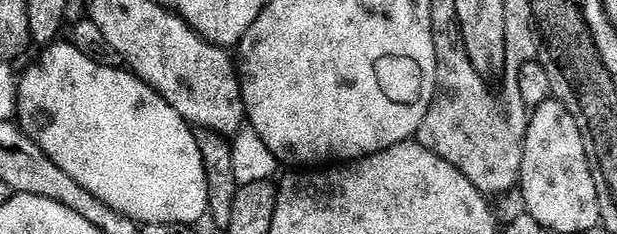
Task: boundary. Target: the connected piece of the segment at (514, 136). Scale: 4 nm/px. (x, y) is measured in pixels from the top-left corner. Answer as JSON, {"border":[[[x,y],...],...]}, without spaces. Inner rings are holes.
{"border":[[[470,63],[465,66],[465,96],[433,100],[421,120],[417,141],[441,160],[453,164],[484,196],[507,194],[519,185],[523,141],[527,126],[501,126],[497,114],[481,114],[481,82],[484,77]]]}

